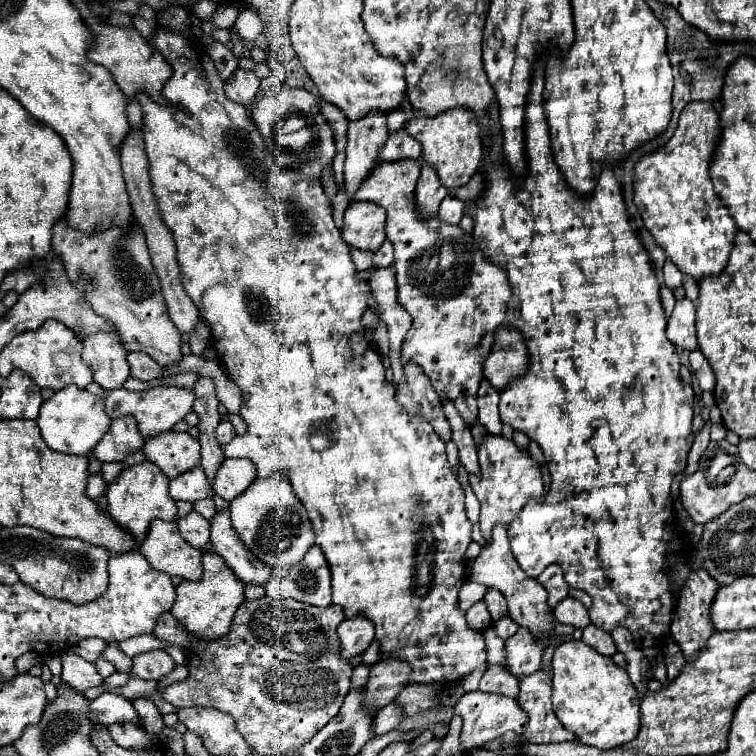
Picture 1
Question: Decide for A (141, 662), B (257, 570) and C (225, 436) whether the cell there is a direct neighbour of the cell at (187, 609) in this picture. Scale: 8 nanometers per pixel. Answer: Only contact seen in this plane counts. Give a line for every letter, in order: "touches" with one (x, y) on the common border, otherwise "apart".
A: apart
B: touches (229, 568)
C: apart

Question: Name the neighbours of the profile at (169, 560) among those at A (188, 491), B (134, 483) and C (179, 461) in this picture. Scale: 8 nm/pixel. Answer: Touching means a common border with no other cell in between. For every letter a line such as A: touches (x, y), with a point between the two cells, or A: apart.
A: apart
B: touches (151, 524)
C: apart

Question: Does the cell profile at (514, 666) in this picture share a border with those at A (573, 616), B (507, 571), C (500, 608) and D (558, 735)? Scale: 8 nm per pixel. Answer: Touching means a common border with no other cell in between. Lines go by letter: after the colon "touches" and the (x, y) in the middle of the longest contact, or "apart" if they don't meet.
A: apart
B: touches (529, 631)
C: apart
D: touches (529, 675)

